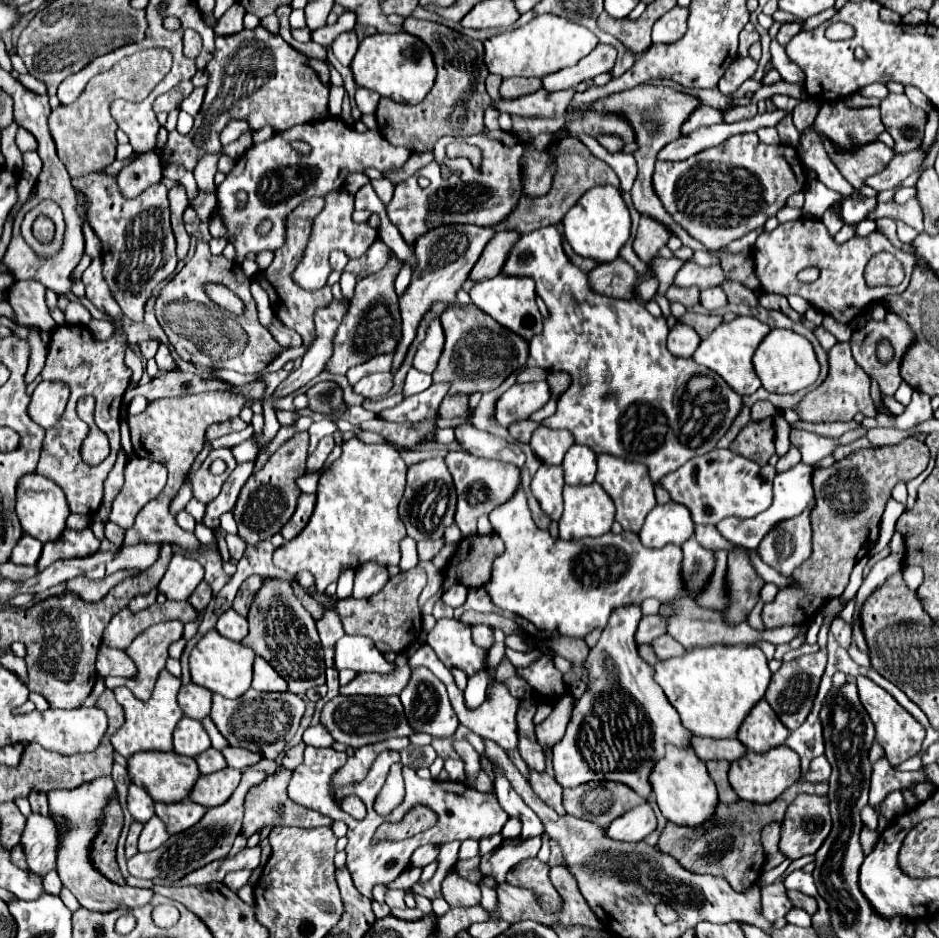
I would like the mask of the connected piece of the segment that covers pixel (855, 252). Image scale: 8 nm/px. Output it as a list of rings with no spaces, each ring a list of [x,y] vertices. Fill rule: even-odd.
[[[800,217],[796,221],[782,223],[774,231],[760,235],[752,253],[754,253],[756,275],[760,279],[762,291],[778,293],[778,295],[800,295],[810,305],[814,305],[822,313],[834,317],[842,325],[848,325],[852,319],[856,319],[866,307],[872,305],[872,301],[884,301],[886,295],[904,293],[908,287],[910,275],[912,275],[914,263],[916,263],[916,259],[910,253],[902,253],[900,249],[896,249],[878,231],[874,231],[874,235],[870,235],[870,239],[852,237],[844,245],[838,245],[832,239],[832,235],[826,231],[824,223],[818,219],[810,219],[810,217]],[[880,251],[892,253],[904,265],[906,279],[898,289],[868,289],[864,283],[864,267],[870,261],[870,257]],[[810,265],[820,269],[818,281],[814,281],[812,285],[800,283],[796,279],[798,271],[802,271],[804,267],[810,267]]]

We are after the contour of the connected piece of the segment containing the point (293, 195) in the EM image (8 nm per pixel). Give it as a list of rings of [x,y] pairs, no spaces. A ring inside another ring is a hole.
[[[326,119],[318,123],[310,123],[310,127],[290,127],[282,133],[272,135],[268,141],[252,145],[226,175],[226,181],[216,189],[220,213],[226,221],[230,242],[236,250],[236,263],[241,264],[248,253],[260,251],[276,251],[284,241],[284,219],[286,215],[310,197],[326,197],[328,191],[344,185],[348,173],[364,171],[366,167],[374,167],[378,171],[390,171],[402,167],[410,157],[406,147],[390,145],[378,129],[368,129],[358,133],[348,127],[342,119]],[[294,139],[312,141],[312,153],[308,157],[300,157],[290,143]],[[246,191],[248,201],[244,207],[236,205],[236,193]],[[262,221],[272,221],[270,233],[264,237],[256,231]]]

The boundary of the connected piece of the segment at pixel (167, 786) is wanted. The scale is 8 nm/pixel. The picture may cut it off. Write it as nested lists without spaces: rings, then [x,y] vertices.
[[[146,751],[146,753],[134,753],[128,759],[128,775],[130,779],[144,787],[154,801],[162,801],[162,803],[178,803],[188,799],[190,795],[190,787],[194,787],[196,779],[200,777],[200,771],[196,769],[198,765],[194,763],[192,757],[182,757],[174,751],[170,753],[158,753],[158,751]]]

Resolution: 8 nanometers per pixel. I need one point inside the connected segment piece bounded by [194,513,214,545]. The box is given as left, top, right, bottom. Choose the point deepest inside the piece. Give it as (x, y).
(203, 534)

